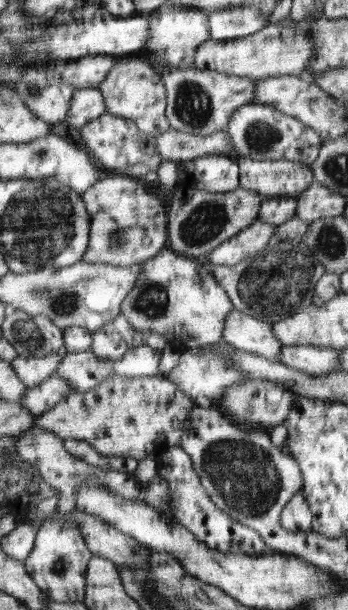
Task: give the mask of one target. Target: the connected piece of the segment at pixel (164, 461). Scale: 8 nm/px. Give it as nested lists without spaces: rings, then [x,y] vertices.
[[[179,445],[167,448],[157,459],[156,471],[167,480],[173,499],[169,503],[171,517],[205,543],[210,549],[220,553],[243,553],[249,556],[260,556],[267,549],[260,536],[249,527],[234,520],[227,512],[220,510],[209,498],[207,490],[202,486],[189,454]]]

